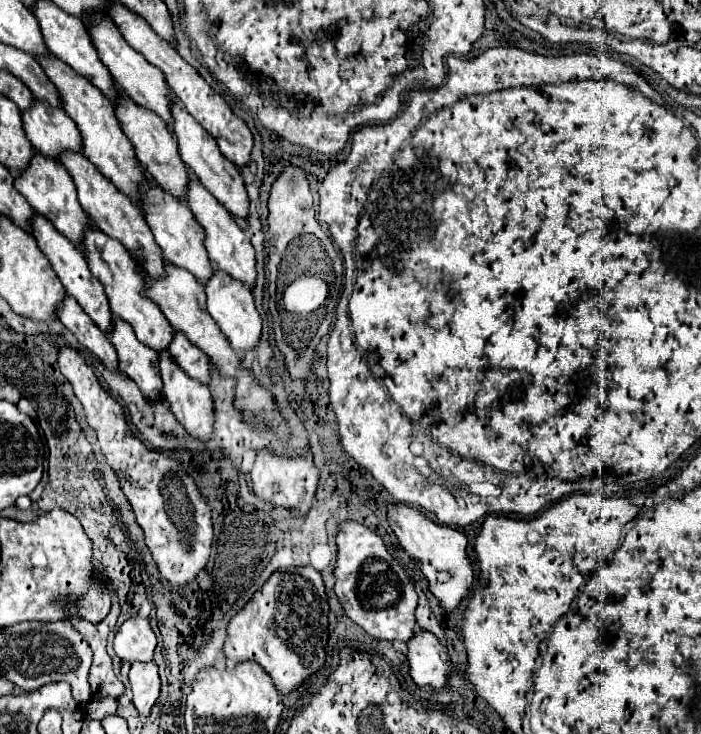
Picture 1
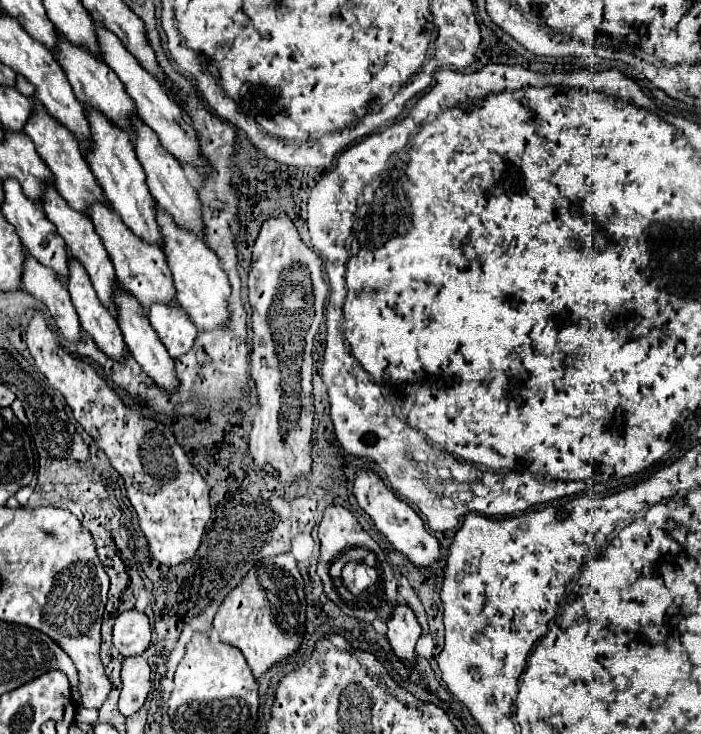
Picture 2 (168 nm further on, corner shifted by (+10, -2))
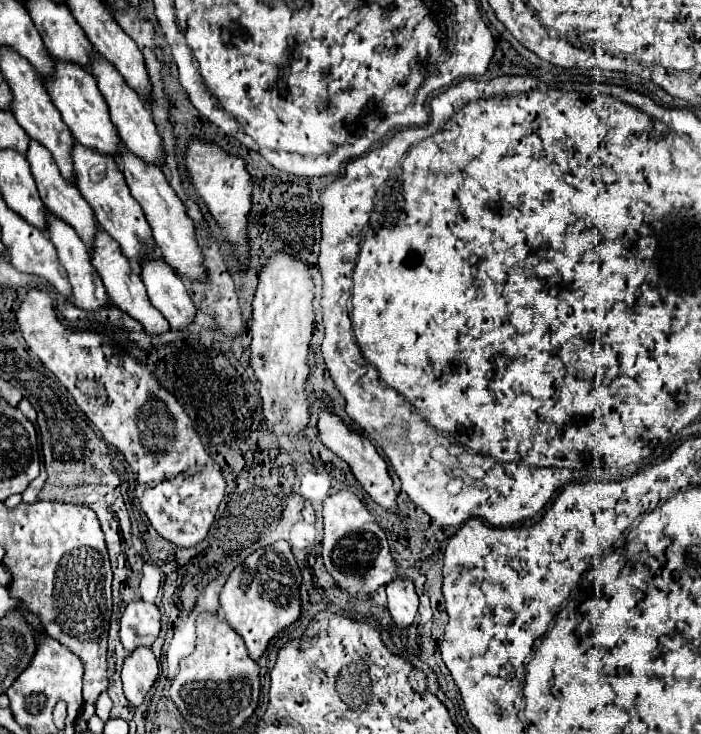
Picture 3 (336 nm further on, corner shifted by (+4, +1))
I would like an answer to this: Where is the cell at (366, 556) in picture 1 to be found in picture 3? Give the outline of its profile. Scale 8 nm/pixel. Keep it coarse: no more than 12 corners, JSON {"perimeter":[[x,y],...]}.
{"perimeter":[[349,490],[323,502],[323,562],[367,598],[397,578],[387,536]]}

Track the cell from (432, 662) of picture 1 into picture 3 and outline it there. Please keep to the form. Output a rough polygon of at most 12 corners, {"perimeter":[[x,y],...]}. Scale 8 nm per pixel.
{"perimeter":[[409,578],[387,584],[387,608],[399,628],[413,624],[419,598]]}

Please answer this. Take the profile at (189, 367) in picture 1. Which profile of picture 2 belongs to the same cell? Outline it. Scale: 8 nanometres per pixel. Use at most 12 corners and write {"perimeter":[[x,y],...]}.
{"perimeter":[[177,303],[153,305],[149,321],[173,359],[199,333]]}

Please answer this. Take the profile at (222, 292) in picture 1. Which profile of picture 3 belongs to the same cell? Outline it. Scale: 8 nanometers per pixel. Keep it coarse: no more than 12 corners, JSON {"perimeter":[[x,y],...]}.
{"perimeter":[[125,146],[119,166],[163,258],[203,280],[193,220],[165,174]]}

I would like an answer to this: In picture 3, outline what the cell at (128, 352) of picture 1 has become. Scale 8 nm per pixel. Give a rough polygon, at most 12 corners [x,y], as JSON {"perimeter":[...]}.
{"perimeter":[[47,212],[45,232],[67,270],[73,302],[99,310],[109,298],[77,232]]}

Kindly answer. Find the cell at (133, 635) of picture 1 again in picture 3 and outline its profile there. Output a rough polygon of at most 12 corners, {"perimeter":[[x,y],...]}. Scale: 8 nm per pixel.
{"perimeter":[[129,602],[119,638],[127,652],[151,646],[161,632],[155,604]]}

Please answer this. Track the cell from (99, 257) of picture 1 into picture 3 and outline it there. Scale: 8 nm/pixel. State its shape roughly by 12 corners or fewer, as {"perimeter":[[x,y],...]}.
{"perimeter":[[31,140],[27,160],[47,210],[85,244],[95,214],[51,152]]}

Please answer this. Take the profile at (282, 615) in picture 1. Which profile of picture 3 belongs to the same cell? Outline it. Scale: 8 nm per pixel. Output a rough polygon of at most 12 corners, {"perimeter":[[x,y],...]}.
{"perimeter":[[283,540],[255,550],[219,596],[253,660],[299,618]]}

